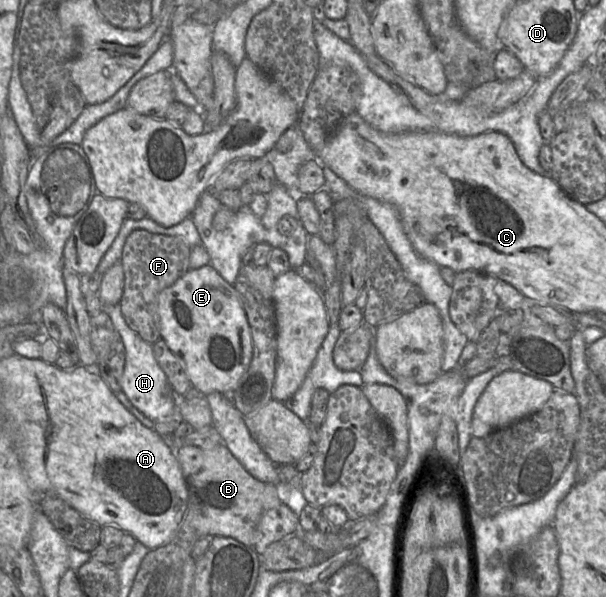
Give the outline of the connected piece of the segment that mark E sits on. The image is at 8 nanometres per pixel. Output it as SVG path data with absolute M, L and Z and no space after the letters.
M211 264L188 269L158 295L160 338L181 360L191 385L204 395L234 390L248 370L252 354L252 336L246 313L234 286L225 281Z

